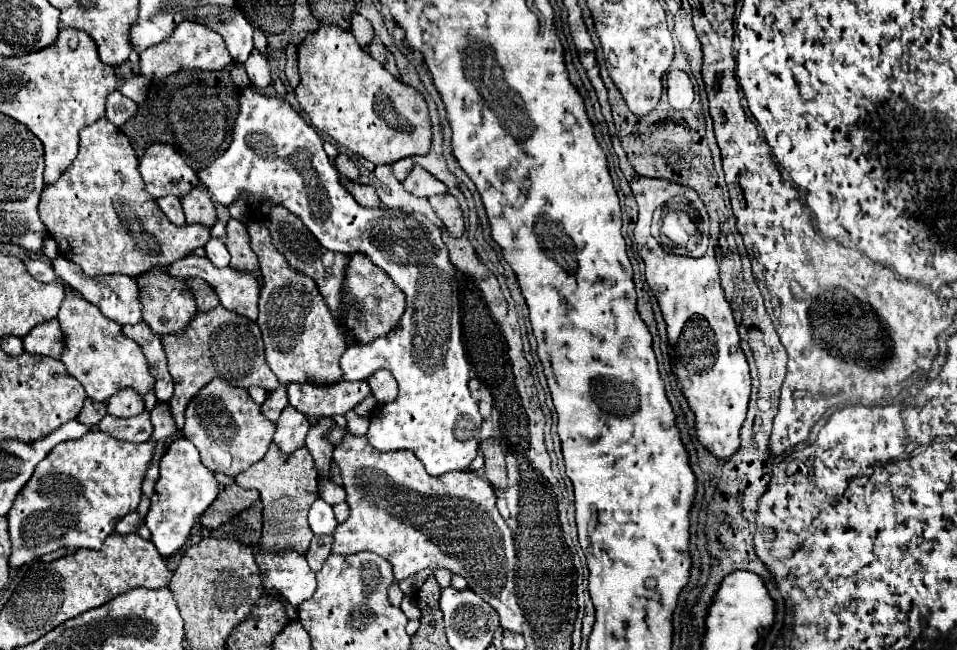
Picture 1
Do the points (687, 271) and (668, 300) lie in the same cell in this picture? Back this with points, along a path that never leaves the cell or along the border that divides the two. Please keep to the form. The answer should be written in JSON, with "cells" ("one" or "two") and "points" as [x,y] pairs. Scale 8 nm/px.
{"cells":"one","points":[[685,290]]}

